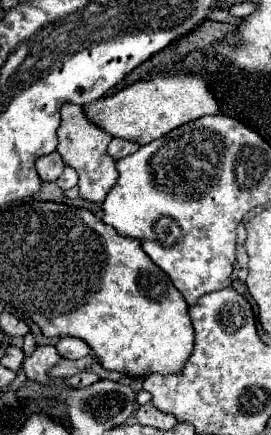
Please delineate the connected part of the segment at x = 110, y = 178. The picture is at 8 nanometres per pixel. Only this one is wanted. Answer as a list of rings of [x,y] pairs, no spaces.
[[[66,104],[62,116],[64,116],[64,124],[58,128],[58,152],[64,164],[72,166],[80,176],[80,182],[78,182],[80,198],[102,204],[106,194],[112,190],[112,186],[118,180],[116,160],[108,154],[108,144],[112,136],[100,126],[96,126],[92,120],[88,120],[88,116],[84,114],[84,108],[78,104]]]

